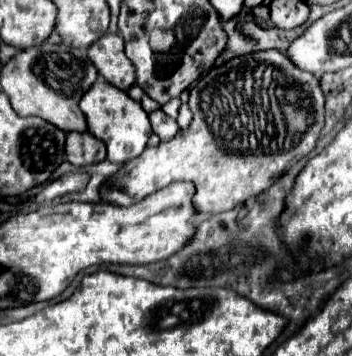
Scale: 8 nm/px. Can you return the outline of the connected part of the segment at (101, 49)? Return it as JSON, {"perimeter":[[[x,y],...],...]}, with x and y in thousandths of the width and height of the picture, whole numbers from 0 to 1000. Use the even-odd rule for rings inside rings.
{"perimeter":[[[295,96],[278,107],[250,135],[250,163],[267,174],[278,208],[290,208],[318,242],[364,253],[381,236],[381,185],[352,152],[352,118],[341,96]]]}

